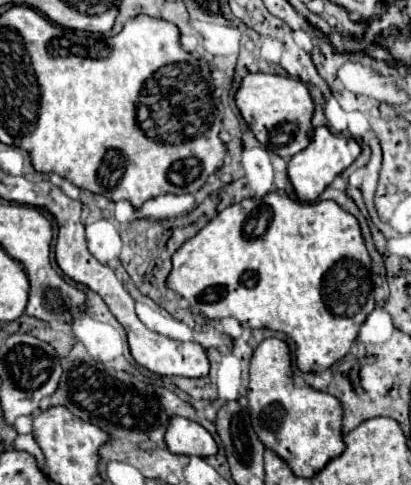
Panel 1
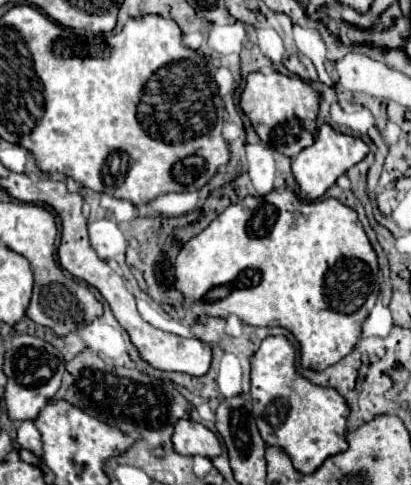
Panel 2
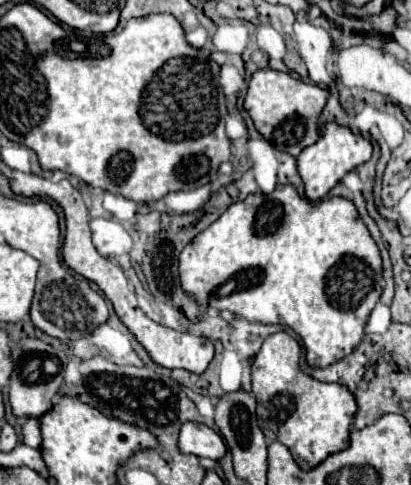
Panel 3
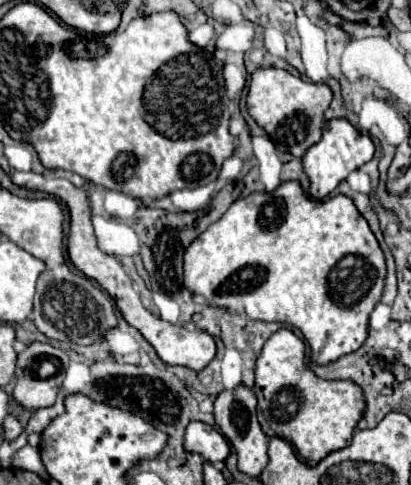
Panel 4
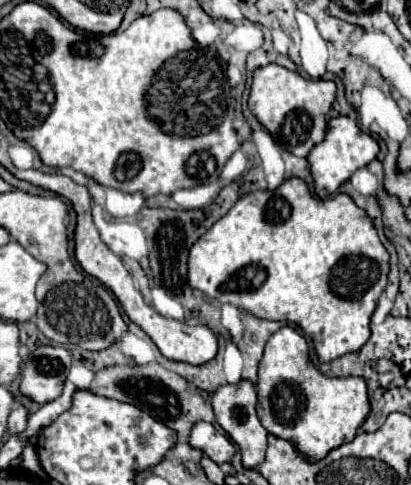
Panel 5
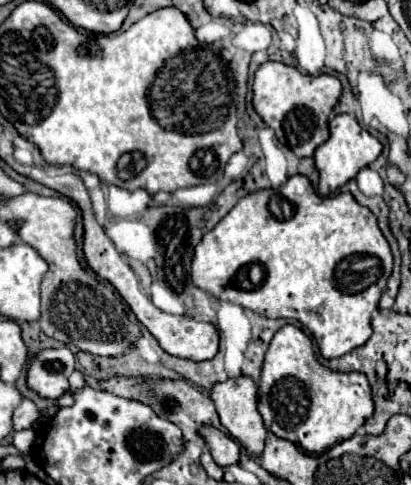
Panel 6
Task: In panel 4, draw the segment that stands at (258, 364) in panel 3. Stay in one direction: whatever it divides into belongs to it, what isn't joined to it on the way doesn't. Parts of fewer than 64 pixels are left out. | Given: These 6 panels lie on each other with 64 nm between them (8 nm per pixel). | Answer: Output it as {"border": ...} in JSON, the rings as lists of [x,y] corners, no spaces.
{"border":[[[288,328],[274,332],[258,356],[254,394],[258,398],[258,422],[268,436],[286,440],[300,460],[314,466],[330,452],[352,442],[356,424],[364,416],[364,394],[352,380],[324,380],[304,362],[304,342]]]}

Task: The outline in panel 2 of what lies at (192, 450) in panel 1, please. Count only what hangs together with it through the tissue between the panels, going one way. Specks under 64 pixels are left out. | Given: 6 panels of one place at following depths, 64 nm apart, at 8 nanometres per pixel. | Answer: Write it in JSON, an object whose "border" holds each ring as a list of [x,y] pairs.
{"border":[[[192,420],[176,422],[172,442],[178,454],[204,456],[204,458],[216,458],[222,454],[222,444],[218,436],[212,430],[208,430],[204,424],[198,424]]]}

